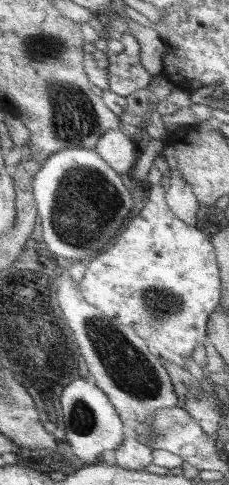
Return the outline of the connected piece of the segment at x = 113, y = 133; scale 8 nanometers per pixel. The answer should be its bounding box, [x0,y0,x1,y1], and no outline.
[93,129,139,174]

